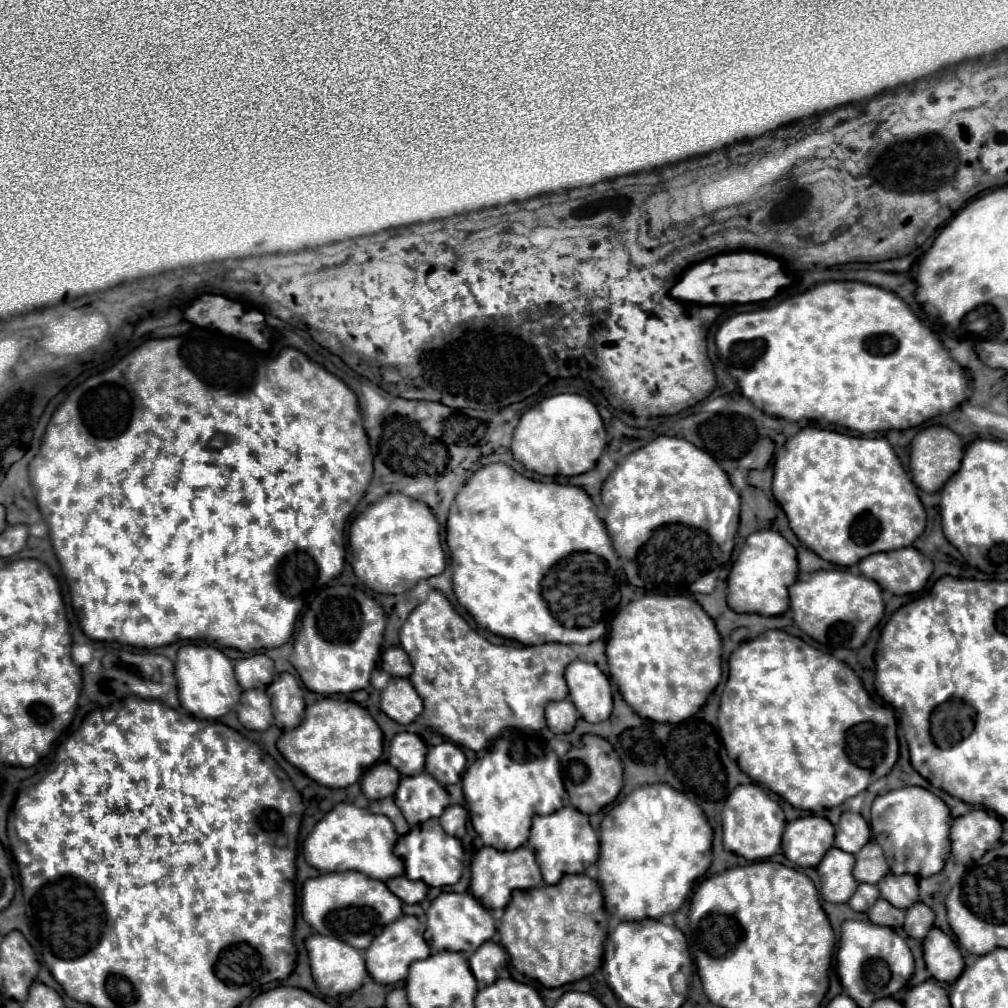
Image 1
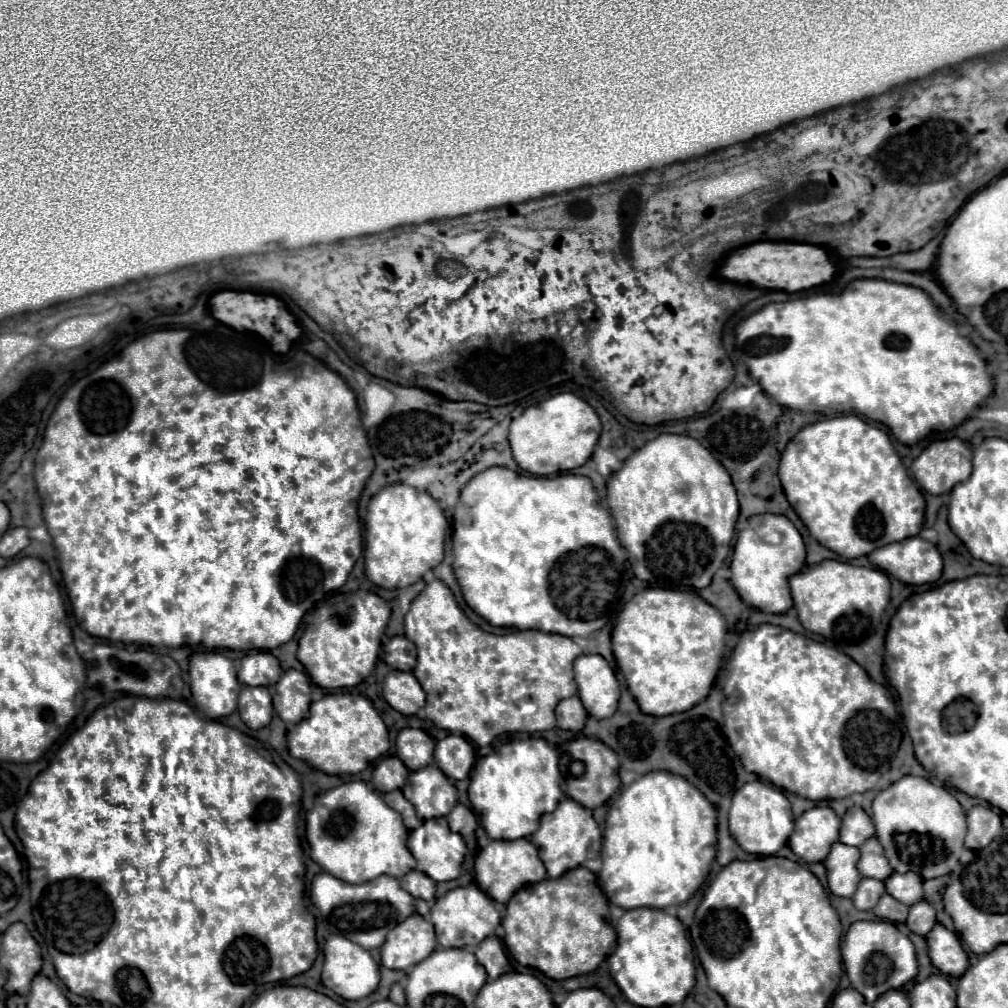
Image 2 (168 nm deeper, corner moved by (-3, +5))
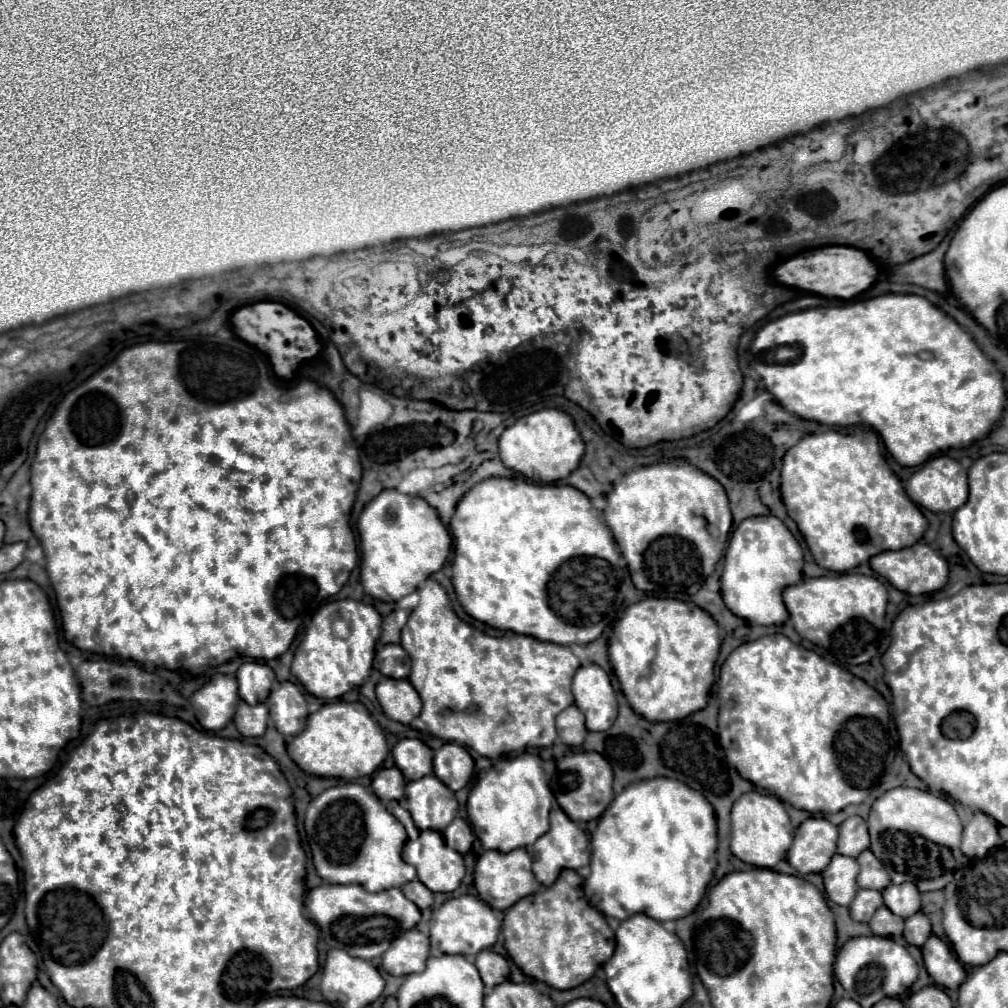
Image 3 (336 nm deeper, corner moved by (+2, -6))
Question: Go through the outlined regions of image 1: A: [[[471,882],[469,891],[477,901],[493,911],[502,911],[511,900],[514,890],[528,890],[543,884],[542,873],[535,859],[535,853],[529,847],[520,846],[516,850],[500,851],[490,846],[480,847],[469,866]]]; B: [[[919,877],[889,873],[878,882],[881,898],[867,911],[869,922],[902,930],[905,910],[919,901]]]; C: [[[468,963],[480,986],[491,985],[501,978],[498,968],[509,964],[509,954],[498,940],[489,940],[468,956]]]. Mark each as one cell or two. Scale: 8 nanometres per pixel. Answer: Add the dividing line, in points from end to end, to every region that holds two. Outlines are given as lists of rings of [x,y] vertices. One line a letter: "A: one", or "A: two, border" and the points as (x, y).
A: one
B: two, border (881, 897), (893, 905), (904, 911)
C: one

